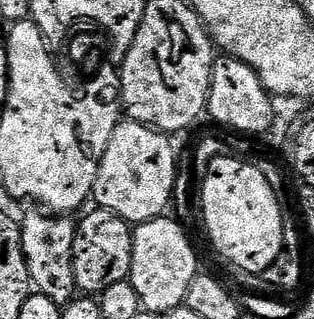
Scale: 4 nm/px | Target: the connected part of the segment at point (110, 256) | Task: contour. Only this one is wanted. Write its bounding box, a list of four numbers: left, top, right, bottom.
[73,208,133,294]

